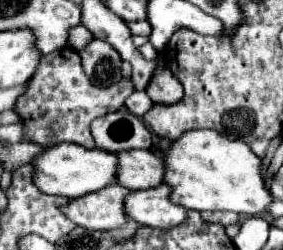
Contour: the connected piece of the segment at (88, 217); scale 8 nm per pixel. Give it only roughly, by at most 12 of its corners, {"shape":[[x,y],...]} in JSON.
{"shape":[[112,184],[76,198],[64,214],[86,230],[126,224],[132,190]]}

